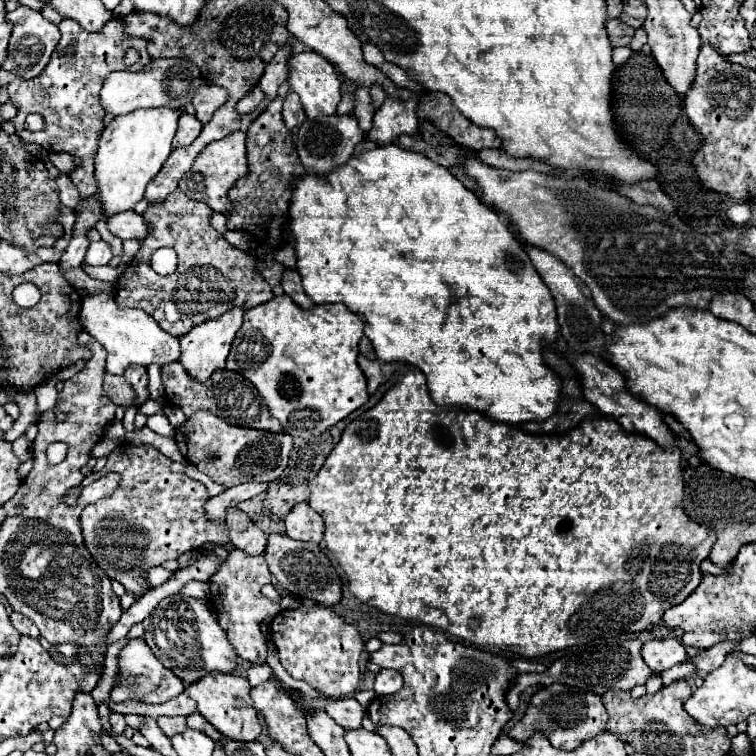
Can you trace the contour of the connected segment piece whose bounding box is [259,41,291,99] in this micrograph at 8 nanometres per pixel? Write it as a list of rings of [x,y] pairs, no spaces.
[[[287,41],[285,47],[281,47],[275,57],[271,59],[271,63],[267,65],[259,87],[263,87],[263,93],[273,99],[277,97],[277,89],[283,81],[287,81],[287,67],[289,67],[289,59],[291,59],[291,41]]]

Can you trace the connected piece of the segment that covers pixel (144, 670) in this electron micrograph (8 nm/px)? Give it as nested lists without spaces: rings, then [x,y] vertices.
[[[143,639],[129,641],[129,645],[121,651],[119,681],[111,691],[113,701],[137,699],[137,701],[145,701],[145,703],[165,703],[183,691],[185,691],[183,681],[175,679],[175,675],[171,675],[171,671],[167,671],[167,667],[163,667],[159,663],[159,659],[155,659],[155,655],[151,655],[151,651],[149,651],[147,643],[143,643]]]

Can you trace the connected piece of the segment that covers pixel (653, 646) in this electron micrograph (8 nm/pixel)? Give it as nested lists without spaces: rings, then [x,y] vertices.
[[[655,639],[643,643],[641,655],[653,673],[661,673],[673,665],[683,663],[687,651],[677,639]]]

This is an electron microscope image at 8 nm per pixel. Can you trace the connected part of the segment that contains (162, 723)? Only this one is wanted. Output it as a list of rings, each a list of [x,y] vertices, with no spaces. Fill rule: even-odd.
[[[159,717],[157,723],[159,723],[159,727],[163,729],[163,733],[165,733],[167,737],[171,737],[171,735],[187,729],[185,717]]]

